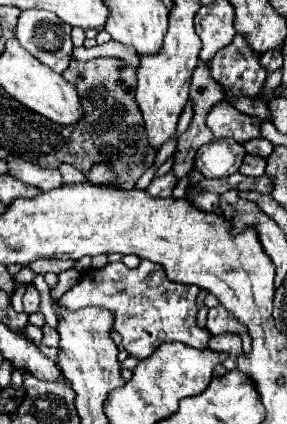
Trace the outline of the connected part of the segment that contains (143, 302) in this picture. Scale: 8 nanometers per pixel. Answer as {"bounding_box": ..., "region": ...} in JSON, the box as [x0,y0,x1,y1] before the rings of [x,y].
{"bounding_box":[60,260,210,360],"region":[[[140,260],[136,268],[128,268],[122,262],[106,264],[104,268],[84,270],[78,284],[60,296],[60,304],[68,310],[98,306],[114,314],[114,330],[122,336],[124,350],[138,358],[146,360],[156,352],[164,342],[182,342],[182,344],[208,344],[210,332],[198,328],[196,324],[196,294],[200,292],[194,284],[172,282],[166,276],[166,270],[160,264],[150,260]]]}

